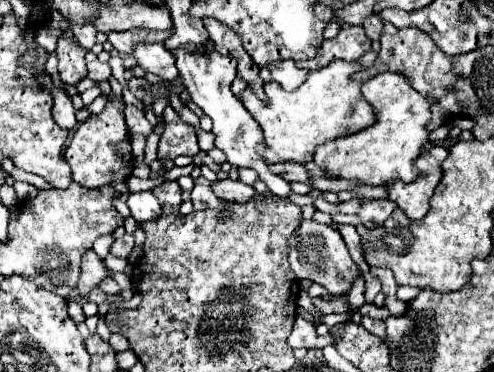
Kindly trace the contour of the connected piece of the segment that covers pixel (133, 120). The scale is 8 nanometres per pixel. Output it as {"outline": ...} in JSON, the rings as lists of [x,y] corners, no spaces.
{"outline":[[[128,106],[126,108],[126,124],[128,124],[128,130],[132,134],[144,134],[144,136],[150,136],[152,134],[152,124],[146,120],[146,116],[134,108],[134,106]]]}

